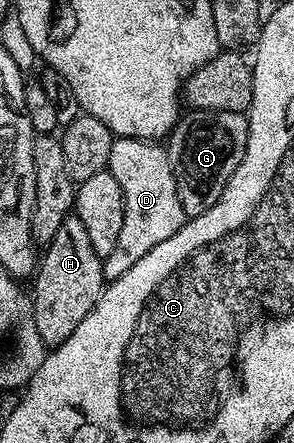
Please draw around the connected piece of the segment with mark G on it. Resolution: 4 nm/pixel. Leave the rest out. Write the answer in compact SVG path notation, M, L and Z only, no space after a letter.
M190 111L170 130L170 166L176 179L176 191L180 195L180 207L184 207L187 218L204 215L204 211L220 199L228 179L232 179L236 167L240 167L240 159L244 159L249 126L250 119L246 113Z

